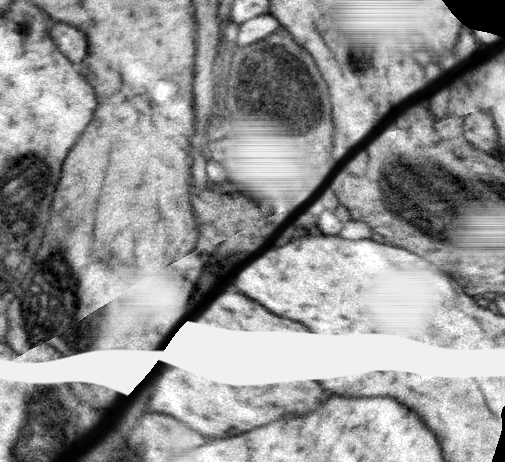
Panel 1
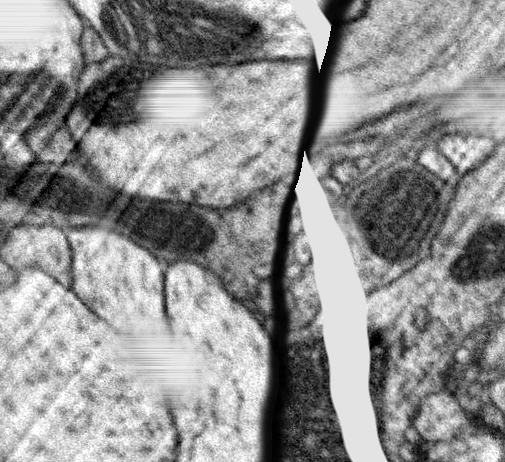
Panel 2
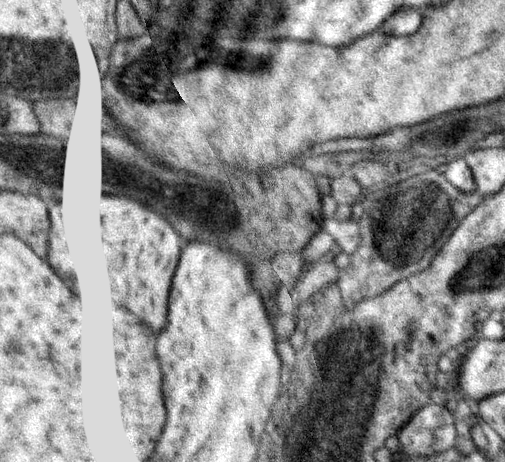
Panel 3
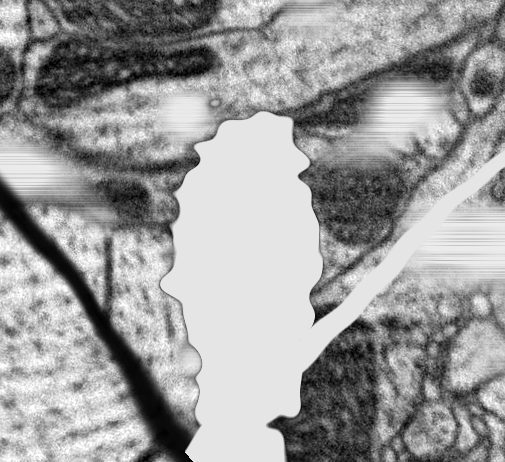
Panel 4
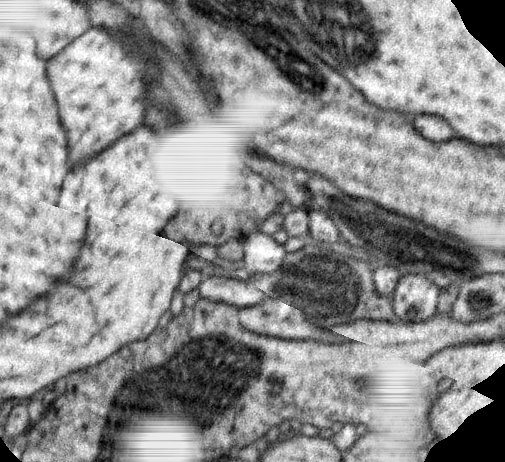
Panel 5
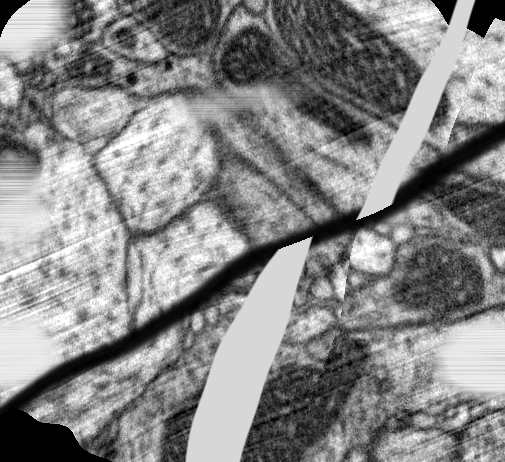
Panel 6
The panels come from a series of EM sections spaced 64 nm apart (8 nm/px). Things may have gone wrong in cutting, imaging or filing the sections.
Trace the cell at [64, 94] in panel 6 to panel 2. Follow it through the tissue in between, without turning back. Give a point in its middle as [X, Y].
[45, 246]

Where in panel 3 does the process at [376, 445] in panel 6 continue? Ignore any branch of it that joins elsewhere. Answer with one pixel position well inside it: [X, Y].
[495, 366]

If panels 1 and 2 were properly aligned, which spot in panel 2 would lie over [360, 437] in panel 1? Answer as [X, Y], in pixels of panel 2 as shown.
[129, 423]

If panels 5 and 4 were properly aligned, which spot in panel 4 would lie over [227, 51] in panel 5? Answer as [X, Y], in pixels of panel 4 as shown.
[114, 106]

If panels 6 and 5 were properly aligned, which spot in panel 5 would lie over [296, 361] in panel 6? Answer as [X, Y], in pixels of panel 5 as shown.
[221, 326]

